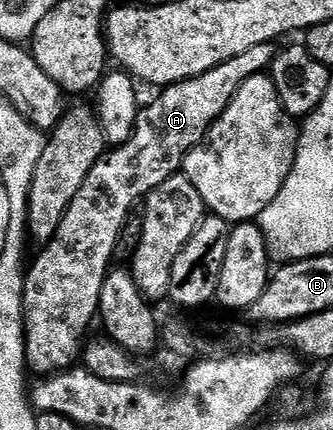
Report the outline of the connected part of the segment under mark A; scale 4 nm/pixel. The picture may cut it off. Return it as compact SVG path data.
M260 44L254 46L252 50L247 50L244 54L239 54L239 58L231 58L227 62L223 62L219 66L215 66L215 70L207 70L207 74L199 74L190 80L184 80L178 84L170 84L168 88L164 89L149 105L142 107L137 113L137 121L135 122L135 130L131 134L131 138L127 142L110 147L104 156L99 158L99 162L95 162L95 166L91 166L91 174L87 174L87 179L83 181L83 186L79 186L79 194L75 194L75 198L71 202L71 206L67 206L67 214L63 214L63 222L59 222L59 230L55 230L55 234L44 245L45 248L37 256L37 261L32 265L28 265L25 273L25 363L30 373L34 372L34 377L44 378L47 376L55 376L58 372L68 372L70 368L74 367L82 359L83 345L86 343L87 335L85 331L88 330L92 324L98 319L99 313L97 307L99 306L99 294L103 290L103 282L105 275L111 271L111 265L114 263L115 257L119 252L119 245L121 243L121 232L125 229L125 225L131 219L133 207L140 205L149 193L154 192L159 186L163 186L163 182L167 182L167 178L178 175L182 171L185 163L185 155L191 151L196 144L200 144L205 139L205 135L209 132L209 127L214 124L223 114L223 110L227 110L229 99L239 90L239 86L243 86L243 82L247 82L247 78L252 76L262 75L272 65L273 57L275 55L275 48L273 44Z

